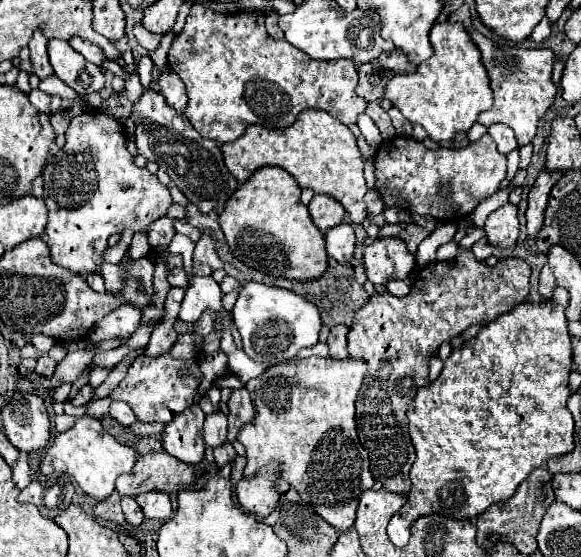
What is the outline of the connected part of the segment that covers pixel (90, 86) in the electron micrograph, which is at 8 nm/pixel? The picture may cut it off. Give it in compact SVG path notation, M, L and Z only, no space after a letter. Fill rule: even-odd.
M50 39L48 59L56 77L60 77L78 95L88 95L104 87L102 69L84 61L84 57L80 57L80 53L76 53L68 41Z

